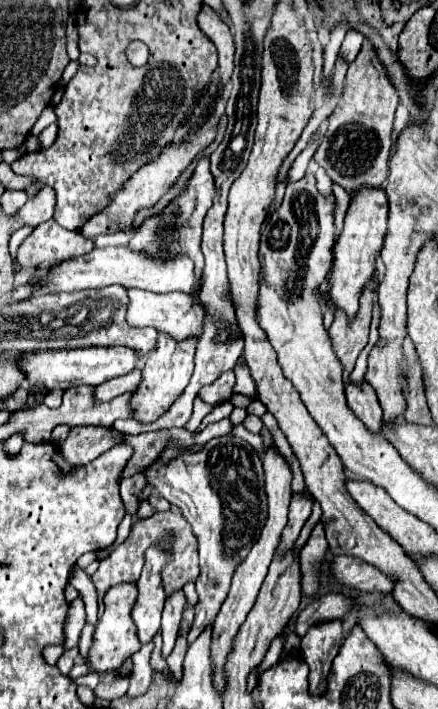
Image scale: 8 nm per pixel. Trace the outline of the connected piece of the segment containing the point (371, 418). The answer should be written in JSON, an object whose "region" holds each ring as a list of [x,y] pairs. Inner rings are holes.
{"region":[[[346,378],[344,394],[348,398],[348,406],[352,408],[352,412],[356,412],[356,416],[360,416],[360,420],[364,420],[364,424],[372,426],[374,432],[378,432],[380,424],[382,424],[382,408],[380,408],[374,388],[366,380],[362,384],[352,384]]]}

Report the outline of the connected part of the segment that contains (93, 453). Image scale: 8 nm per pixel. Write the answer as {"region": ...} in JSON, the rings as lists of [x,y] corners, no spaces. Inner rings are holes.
{"region":[[[76,426],[70,428],[68,438],[60,444],[60,454],[68,464],[82,468],[116,444],[122,444],[122,434],[114,428]]]}

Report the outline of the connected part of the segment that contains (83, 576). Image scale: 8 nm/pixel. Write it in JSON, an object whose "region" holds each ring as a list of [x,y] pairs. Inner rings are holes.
{"region":[[[74,566],[69,583],[78,590],[78,594],[80,594],[82,602],[84,602],[84,606],[86,606],[88,622],[90,622],[90,624],[96,624],[96,622],[98,622],[97,593],[91,581],[91,577],[87,575],[83,569]]]}

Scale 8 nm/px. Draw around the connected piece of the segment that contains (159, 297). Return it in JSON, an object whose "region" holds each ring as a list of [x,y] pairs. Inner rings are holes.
{"region":[[[128,290],[130,296],[130,310],[128,310],[128,324],[132,326],[152,326],[158,332],[168,334],[172,340],[190,340],[190,338],[200,338],[204,332],[204,322],[206,322],[206,308],[204,302],[188,296],[184,292],[168,292],[168,294],[154,294],[154,292],[144,292],[144,290]]]}

